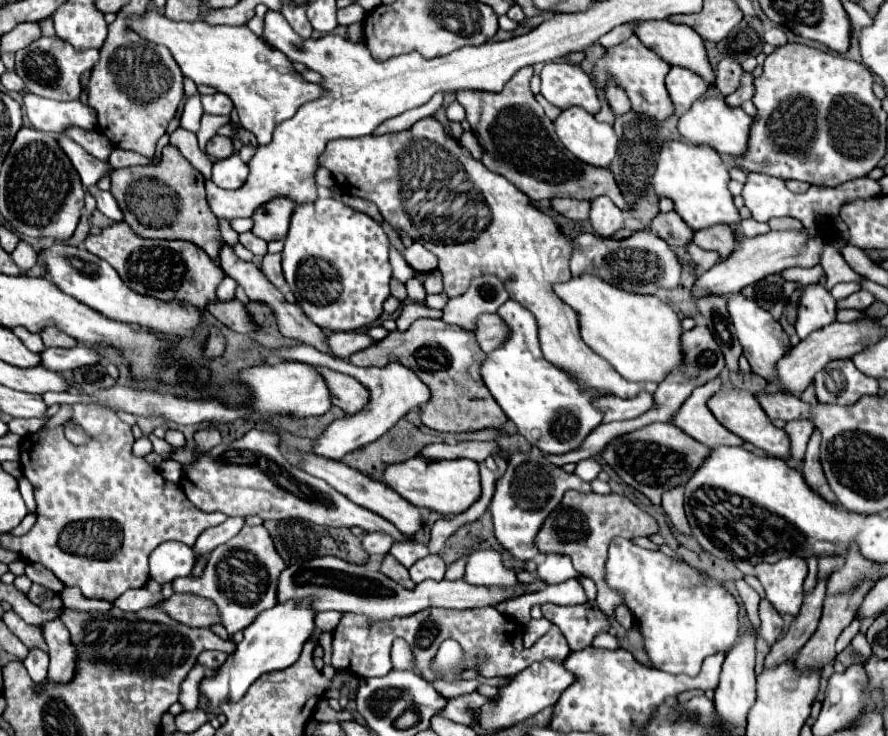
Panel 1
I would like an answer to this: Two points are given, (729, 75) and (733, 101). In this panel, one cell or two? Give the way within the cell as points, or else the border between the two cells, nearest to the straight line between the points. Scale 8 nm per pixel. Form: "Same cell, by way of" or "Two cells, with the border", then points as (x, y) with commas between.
Two cells, with the border (725, 98), (728, 95), (734, 93), (736, 89), (738, 89), (738, 87), (740, 86), (741, 76), (745, 72)

